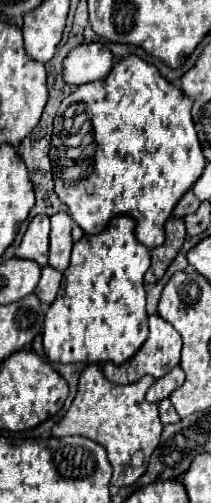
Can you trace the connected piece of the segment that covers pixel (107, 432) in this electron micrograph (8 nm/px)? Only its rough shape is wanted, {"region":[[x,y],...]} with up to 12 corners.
{"region":[[102,365],[80,375],[54,437],[108,451],[112,485],[136,483],[160,443],[154,377],[110,385]]}

